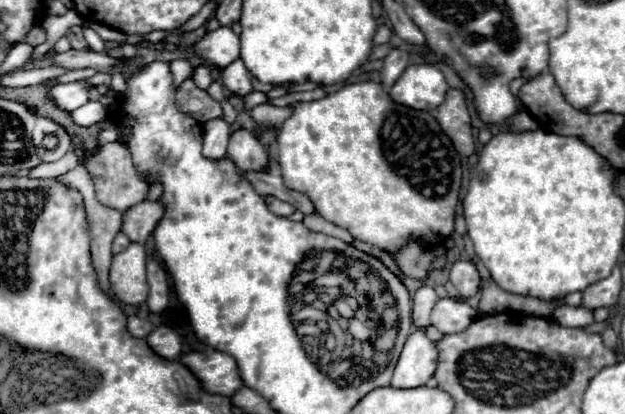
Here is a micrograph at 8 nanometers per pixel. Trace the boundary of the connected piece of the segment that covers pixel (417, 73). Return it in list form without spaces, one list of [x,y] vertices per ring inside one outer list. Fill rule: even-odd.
[[[411,64],[389,90],[389,96],[415,110],[437,108],[447,94],[449,86],[443,72],[435,64]]]

